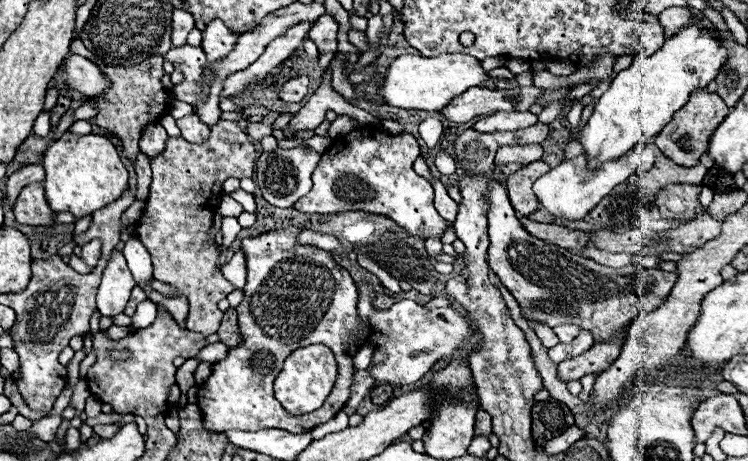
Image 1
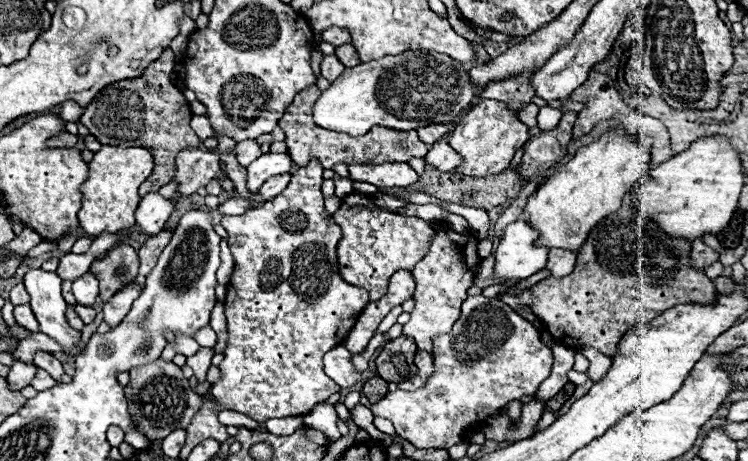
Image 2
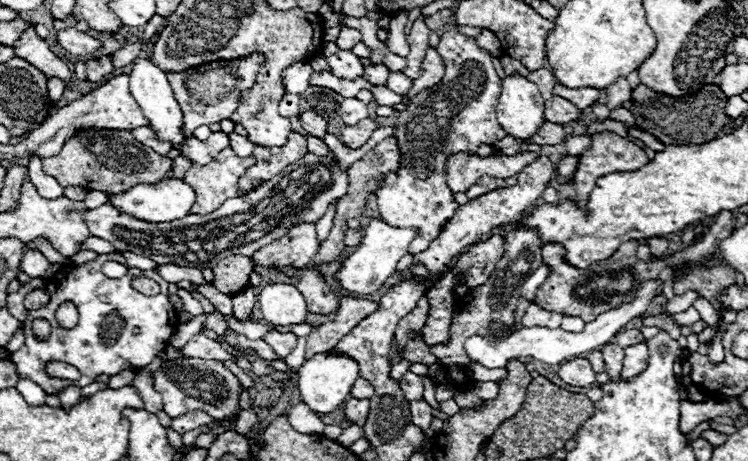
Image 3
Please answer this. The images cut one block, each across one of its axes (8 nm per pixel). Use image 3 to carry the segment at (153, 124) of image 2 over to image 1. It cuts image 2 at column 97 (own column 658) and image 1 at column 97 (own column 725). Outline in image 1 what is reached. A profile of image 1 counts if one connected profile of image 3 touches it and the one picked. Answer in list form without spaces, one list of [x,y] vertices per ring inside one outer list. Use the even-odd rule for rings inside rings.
[[[152,56],[148,60],[144,60],[138,66],[130,66],[130,68],[120,68],[120,66],[108,66],[104,68],[106,78],[112,82],[110,88],[102,94],[90,96],[88,102],[98,108],[98,114],[94,116],[94,124],[98,124],[98,128],[114,134],[120,142],[122,142],[122,152],[128,160],[136,160],[140,154],[138,142],[140,136],[144,132],[144,128],[148,124],[158,122],[162,116],[166,116],[172,108],[172,96],[170,92],[164,88],[162,84],[162,76],[164,76],[164,68],[162,68],[162,58],[160,56]]]

